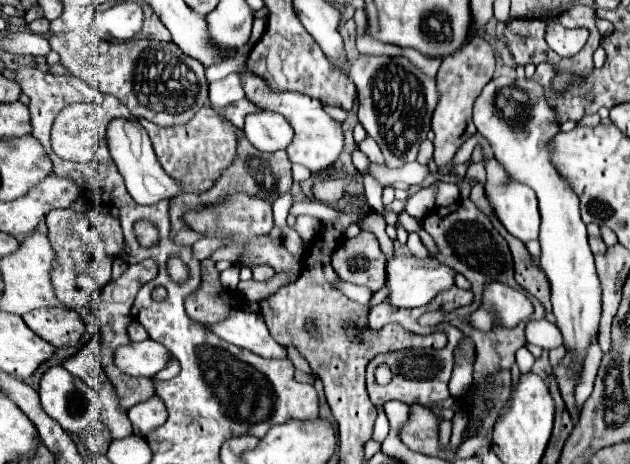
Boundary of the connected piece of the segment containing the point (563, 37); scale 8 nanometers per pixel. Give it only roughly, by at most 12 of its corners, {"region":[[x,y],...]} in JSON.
{"region":[[549,16],[547,44],[559,56],[575,56],[587,42],[587,30],[561,28]]}

